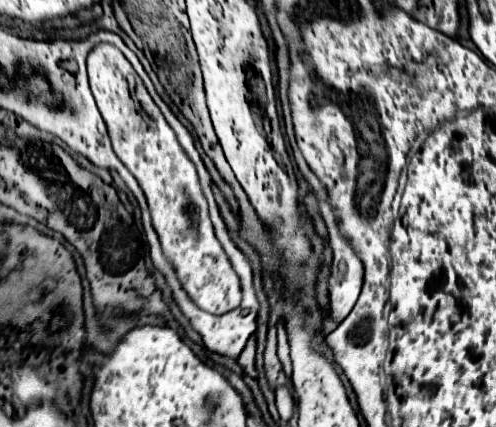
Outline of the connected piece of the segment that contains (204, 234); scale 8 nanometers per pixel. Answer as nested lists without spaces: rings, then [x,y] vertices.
[[[97,44],[87,56],[87,72],[113,150],[143,188],[153,216],[153,228],[161,236],[163,252],[177,268],[183,288],[201,310],[209,314],[231,312],[241,304],[241,284],[225,250],[213,234],[207,200],[201,196],[195,164],[189,162],[187,152],[177,142],[173,128],[167,124],[147,90],[141,88],[137,92],[139,106],[131,98],[127,84],[131,64],[119,48],[113,48],[113,44]]]

